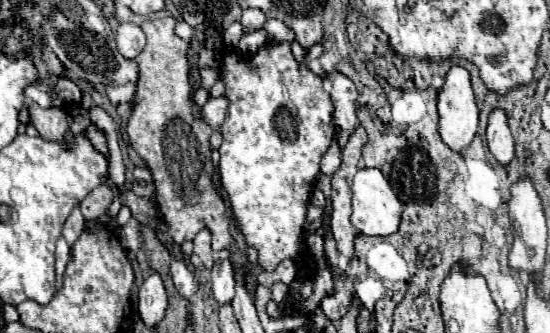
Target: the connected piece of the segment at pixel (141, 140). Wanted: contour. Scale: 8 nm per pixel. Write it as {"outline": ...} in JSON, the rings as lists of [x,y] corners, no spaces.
{"outline":[[[165,16],[157,20],[149,20],[141,24],[147,44],[143,52],[135,58],[139,64],[139,82],[137,82],[137,92],[135,92],[135,102],[133,102],[133,114],[127,122],[127,134],[131,140],[131,146],[135,152],[145,160],[145,164],[151,170],[153,182],[155,182],[155,200],[163,212],[163,218],[169,226],[169,236],[181,244],[185,240],[193,240],[199,228],[209,228],[213,234],[213,248],[221,250],[231,244],[231,218],[227,214],[223,198],[217,194],[213,186],[213,164],[211,164],[211,148],[209,148],[209,136],[211,136],[211,126],[205,124],[203,120],[197,120],[193,116],[192,96],[193,89],[189,84],[189,64],[187,64],[187,48],[189,44],[183,42],[175,34],[175,18]]]}

